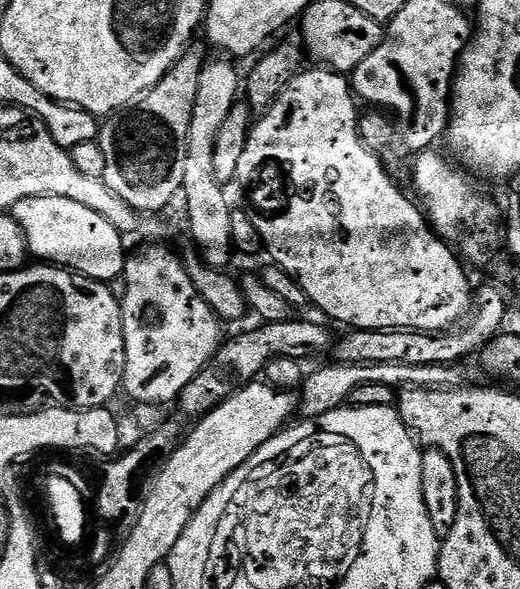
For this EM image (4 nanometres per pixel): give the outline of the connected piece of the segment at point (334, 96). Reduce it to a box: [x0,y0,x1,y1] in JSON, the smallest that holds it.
[236,69,472,333]

